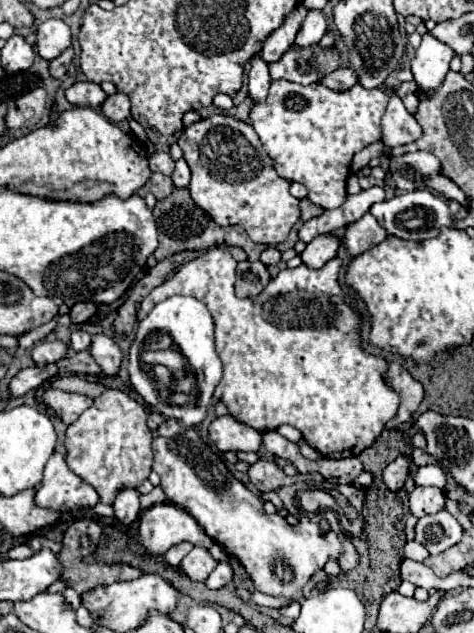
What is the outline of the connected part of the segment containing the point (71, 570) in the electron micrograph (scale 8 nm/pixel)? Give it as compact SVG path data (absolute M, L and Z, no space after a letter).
M77 519L67 531L65 531L65 537L63 537L63 549L59 553L59 561L63 565L63 575L61 579L67 583L67 587L73 587L79 595L95 589L97 585L111 585L111 583L117 583L117 581L131 581L131 579L137 579L141 577L143 573L131 565L125 565L125 563L115 563L115 565L99 565L99 563L85 563L83 557L89 555L89 551L85 549L79 549L79 535L81 533L87 533L93 537L93 541L99 541L101 537L101 527L97 521L93 519Z

